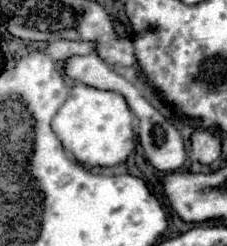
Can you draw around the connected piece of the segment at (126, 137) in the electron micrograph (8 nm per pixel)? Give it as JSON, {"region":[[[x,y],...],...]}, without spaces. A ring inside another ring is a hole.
{"region":[[[85,84],[73,86],[67,102],[53,118],[53,132],[73,156],[87,166],[117,166],[135,150],[133,112],[117,92],[97,90]]]}

